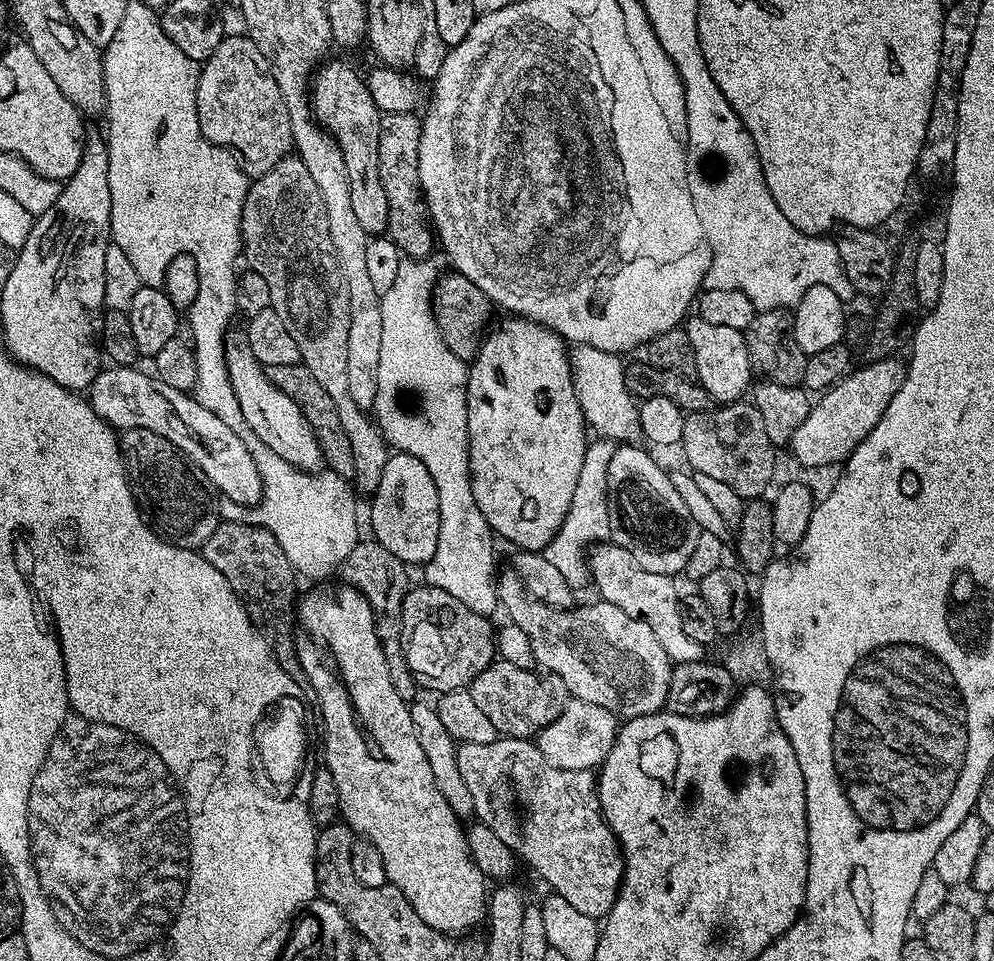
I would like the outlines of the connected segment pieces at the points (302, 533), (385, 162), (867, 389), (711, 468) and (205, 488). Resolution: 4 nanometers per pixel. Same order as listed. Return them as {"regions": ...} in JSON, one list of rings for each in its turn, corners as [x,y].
{"regions":[[[[253,439],[250,447],[264,487],[255,523],[268,528],[274,538],[278,538],[278,546],[282,546],[296,573],[316,580],[312,582],[323,581],[320,580],[323,576],[343,565],[362,536],[356,525],[357,493],[353,485],[327,470],[298,470],[295,464],[267,448],[261,440]]],[[[415,111],[404,113],[386,112],[381,115],[378,130],[378,170],[382,174],[382,190],[386,190],[386,206],[390,206],[388,215],[388,239],[399,246],[401,253],[408,258],[424,258],[434,248],[434,229],[428,215],[428,204],[420,190],[418,174],[418,150],[422,142],[422,120]]],[[[903,359],[874,360],[857,367],[843,380],[829,388],[813,403],[806,422],[794,430],[790,441],[792,456],[804,468],[824,468],[827,464],[839,465],[848,459],[861,442],[878,426],[890,398],[902,386],[906,364]]],[[[751,402],[722,404],[709,408],[707,412],[687,413],[679,447],[684,448],[687,467],[693,473],[701,472],[731,486],[734,494],[743,496],[745,501],[763,497],[764,491],[773,487],[778,448],[766,434],[762,414],[758,414]]],[[[125,428],[119,433],[120,452],[128,469],[128,481],[136,503],[146,513],[157,532],[180,548],[203,549],[204,544],[214,534],[222,522],[216,509],[217,493],[212,484],[183,452],[162,434],[145,428]]]]}

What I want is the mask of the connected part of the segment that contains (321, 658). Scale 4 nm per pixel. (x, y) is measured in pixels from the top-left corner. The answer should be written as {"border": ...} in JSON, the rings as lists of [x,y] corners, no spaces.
{"border":[[[316,586],[313,592],[308,592],[299,597],[298,607],[296,609],[296,618],[298,621],[299,631],[296,633],[296,657],[300,660],[302,670],[306,674],[311,691],[316,691],[316,700],[320,703],[320,716],[324,719],[324,760],[323,763],[330,770],[330,774],[334,774],[334,782],[338,785],[338,802],[340,803],[340,814],[343,823],[349,824],[352,827],[353,833],[357,837],[369,840],[374,846],[378,846],[378,854],[382,854],[382,862],[386,862],[386,874],[388,875],[388,883],[393,884],[398,890],[402,890],[404,897],[410,902],[410,906],[414,906],[414,910],[418,914],[418,918],[422,918],[422,922],[426,922],[426,926],[430,926],[434,930],[439,932],[447,932],[449,934],[464,934],[467,928],[476,928],[485,923],[486,920],[486,888],[484,892],[484,884],[486,885],[486,877],[482,874],[482,870],[478,870],[478,866],[474,862],[474,858],[470,854],[470,846],[468,845],[468,838],[466,835],[465,825],[462,823],[461,817],[456,815],[454,810],[450,810],[450,802],[446,802],[446,798],[442,798],[442,790],[438,790],[438,782],[434,778],[434,774],[430,771],[430,761],[426,759],[426,750],[422,750],[422,744],[418,742],[418,736],[414,730],[414,724],[412,722],[412,710],[409,701],[404,700],[398,694],[398,690],[394,690],[394,682],[390,682],[390,670],[386,666],[386,654],[382,650],[380,645],[380,639],[376,633],[376,619],[372,613],[372,607],[370,602],[364,597],[363,592],[358,588],[351,586],[343,586],[344,588],[320,588],[324,586]]]}

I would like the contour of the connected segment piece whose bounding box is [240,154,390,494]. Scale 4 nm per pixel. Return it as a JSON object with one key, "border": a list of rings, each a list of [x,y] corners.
{"border":[[[289,154],[285,156],[273,168],[266,170],[266,174],[255,177],[249,183],[246,202],[242,208],[240,242],[242,245],[243,263],[248,263],[247,267],[251,271],[262,274],[262,278],[266,278],[266,286],[270,290],[271,308],[278,314],[278,318],[282,318],[282,322],[286,322],[286,330],[290,330],[294,342],[298,342],[301,361],[310,370],[310,374],[314,374],[314,378],[318,378],[318,382],[322,382],[322,386],[326,386],[330,398],[334,398],[334,406],[338,410],[338,418],[342,421],[342,426],[346,430],[346,438],[350,438],[350,446],[354,453],[355,487],[361,493],[363,493],[362,491],[365,494],[375,492],[378,482],[382,482],[382,470],[386,470],[386,462],[390,455],[390,445],[385,440],[382,430],[375,419],[365,409],[359,408],[357,403],[354,402],[354,398],[350,398],[350,385],[346,375],[346,341],[348,341],[350,335],[350,294],[346,290],[346,282],[342,278],[342,270],[338,266],[338,258],[334,254],[334,242],[330,242],[330,226],[326,223],[326,206],[322,206],[322,194],[318,194],[318,185],[315,184],[314,178],[310,178],[310,170],[306,170],[306,166],[301,162],[299,155]]]}

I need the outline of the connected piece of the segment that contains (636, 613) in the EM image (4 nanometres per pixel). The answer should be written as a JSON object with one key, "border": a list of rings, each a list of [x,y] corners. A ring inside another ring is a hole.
{"border":[[[611,542],[595,545],[596,557],[590,560],[590,580],[596,583],[600,591],[599,599],[605,604],[618,606],[618,610],[626,610],[635,620],[644,620],[650,630],[654,630],[654,638],[662,645],[662,650],[676,664],[685,664],[695,660],[703,660],[706,656],[705,645],[694,642],[690,634],[682,627],[680,613],[681,593],[676,593],[676,580],[671,576],[650,574],[638,566],[634,554],[630,550],[622,550],[622,546]]]}

